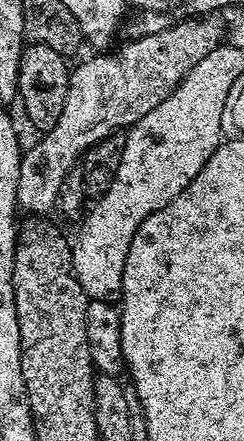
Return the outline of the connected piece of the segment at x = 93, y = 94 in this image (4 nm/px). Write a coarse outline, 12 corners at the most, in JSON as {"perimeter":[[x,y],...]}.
{"perimeter":[[178,19],[70,71],[22,154],[17,208],[46,215],[96,143],[164,103],[214,19]]}

